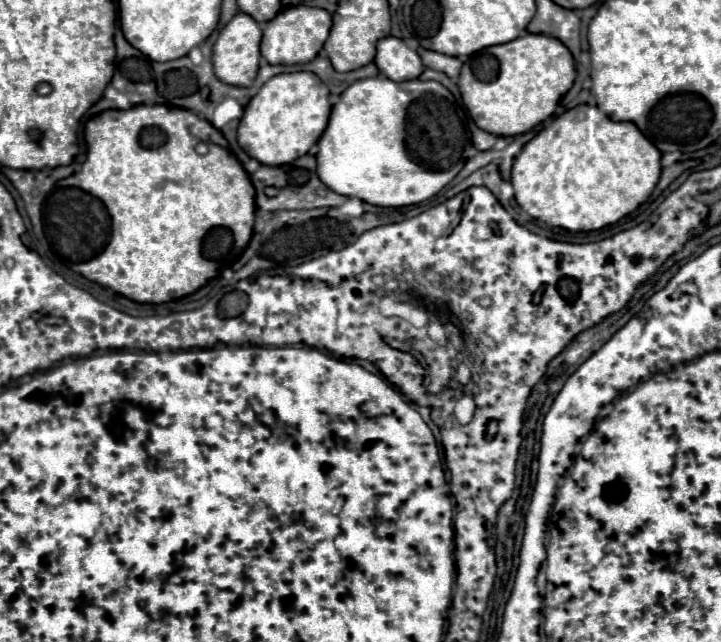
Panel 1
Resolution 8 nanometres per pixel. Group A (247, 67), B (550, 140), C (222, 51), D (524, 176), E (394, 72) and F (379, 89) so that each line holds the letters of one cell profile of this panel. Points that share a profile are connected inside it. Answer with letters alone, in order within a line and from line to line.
A C
B D
E
F

